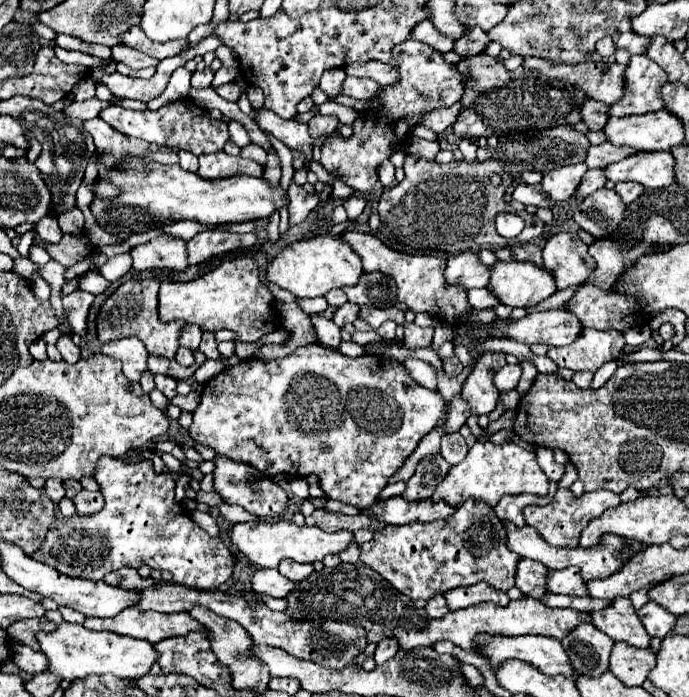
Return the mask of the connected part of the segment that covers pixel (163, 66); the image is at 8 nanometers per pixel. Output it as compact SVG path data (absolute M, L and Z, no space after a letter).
M205 37L197 45L189 47L185 53L171 57L171 59L163 59L157 65L157 73L151 79L131 79L131 77L125 77L121 73L105 73L100 68L92 69L91 77L94 73L95 80L103 81L115 97L139 99L139 101L147 103L147 101L159 97L165 91L167 81L177 67L183 67L187 61L195 59L197 55L205 55L207 51L215 51L219 45L221 45L221 41L217 37Z

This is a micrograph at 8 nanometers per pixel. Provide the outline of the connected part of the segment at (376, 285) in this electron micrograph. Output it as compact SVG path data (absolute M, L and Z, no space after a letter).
M363 273L361 281L353 287L343 287L347 299L357 305L373 305L373 307L393 307L397 303L397 285L385 273Z

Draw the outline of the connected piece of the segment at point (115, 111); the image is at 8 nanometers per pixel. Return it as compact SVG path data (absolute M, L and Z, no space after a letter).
M191 99L163 105L157 111L147 111L147 109L145 111L133 111L133 109L125 109L119 105L111 105L111 107L103 109L99 117L129 137L137 137L137 139L143 139L147 143L179 147L179 149L191 151L193 155L221 151L223 145L229 141L227 125L219 119L213 119L209 115L209 111L197 107Z

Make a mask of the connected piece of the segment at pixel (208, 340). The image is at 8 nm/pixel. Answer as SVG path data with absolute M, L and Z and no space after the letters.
M205 331L205 335L203 335L203 341L201 341L201 345L199 345L199 351L201 351L207 359L219 359L219 357L221 357L221 353L217 351L217 341L215 341L213 333L209 333L209 331Z

